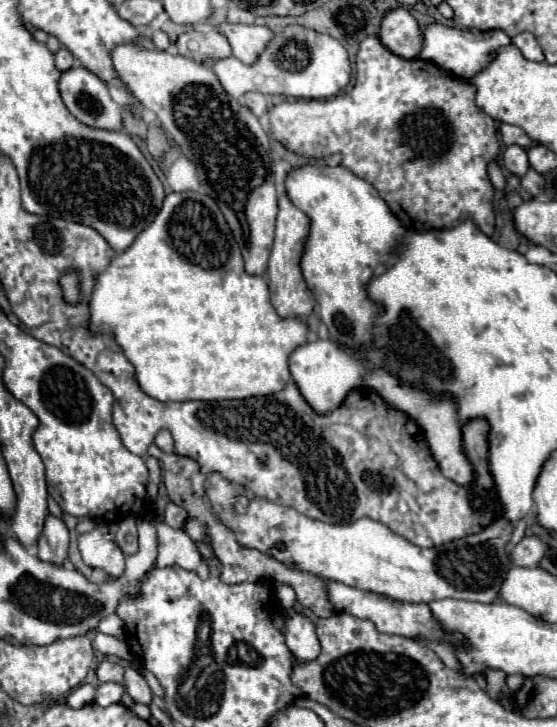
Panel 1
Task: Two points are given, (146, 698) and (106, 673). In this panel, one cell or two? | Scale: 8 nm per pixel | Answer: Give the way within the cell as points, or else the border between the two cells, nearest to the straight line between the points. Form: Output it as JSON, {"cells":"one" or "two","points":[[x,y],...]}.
{"cells":"two","points":[[108,658],[109,660],[115,661],[116,663],[120,663],[120,665],[122,665],[124,670],[123,678],[125,678],[124,686]]}

